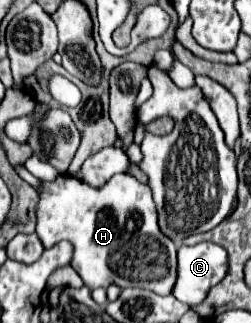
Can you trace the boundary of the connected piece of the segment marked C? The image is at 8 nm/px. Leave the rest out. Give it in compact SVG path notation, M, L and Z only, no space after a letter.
M197 243L193 247L181 245L179 247L179 281L175 283L175 297L189 307L199 305L205 301L209 289L217 285L227 273L227 251L215 243Z

